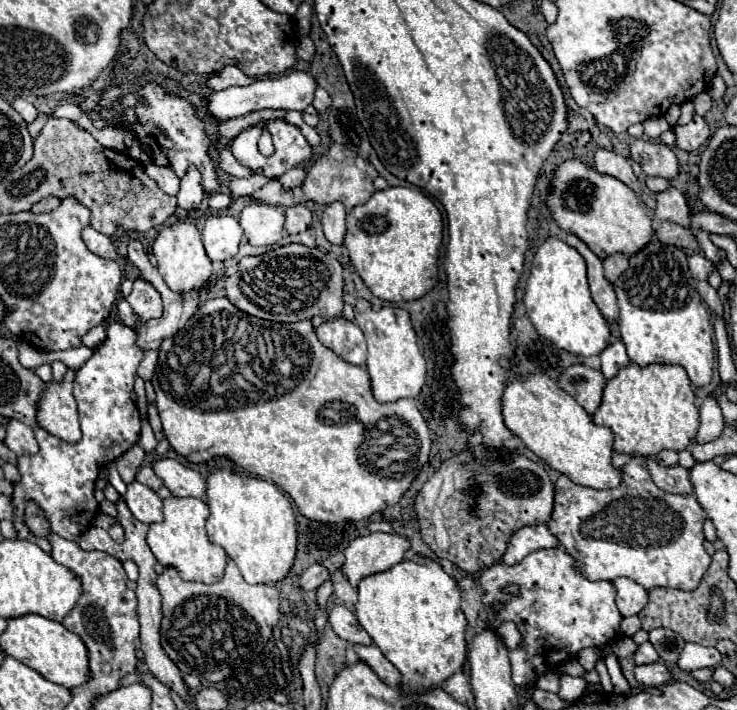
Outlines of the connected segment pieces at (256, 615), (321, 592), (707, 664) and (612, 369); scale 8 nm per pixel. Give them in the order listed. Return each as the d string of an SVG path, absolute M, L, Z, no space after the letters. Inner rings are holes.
M231 558L227 562L223 578L215 584L185 582L179 578L175 568L165 568L165 572L157 578L157 588L163 598L163 606L161 606L161 612L163 612L161 646L163 650L183 674L193 674L197 678L205 678L211 682L225 680L237 666L257 656L267 644L267 640L271 638L271 632L279 622L279 590L273 584L257 584L257 586L247 584L237 564Z
M325 580L319 588L317 588L317 606L325 610L329 598L333 596L333 582L331 580Z
M685 644L677 664L685 672L693 672L699 668L715 668L721 664L721 652L717 648L701 644Z
M619 340L611 346L607 346L603 352L601 352L601 372L605 378L613 378L621 366L627 366L631 364L627 352L625 352L625 344Z

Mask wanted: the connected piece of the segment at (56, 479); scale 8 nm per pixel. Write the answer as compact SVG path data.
M119 322L109 324L105 342L75 372L75 380L73 380L73 396L79 402L79 420L81 420L83 438L71 444L59 440L43 428L35 427L35 440L39 444L39 452L35 456L17 458L17 470L21 474L21 480L13 484L13 494L11 494L15 508L13 526L17 530L17 538L29 540L37 544L43 552L51 554L51 550L47 550L49 542L45 538L33 536L23 524L23 508L27 498L35 500L41 506L53 530L65 540L79 542L81 534L93 526L93 520L99 512L99 502L93 496L99 470L115 462L121 454L125 454L131 446L139 442L141 418L137 404L131 400L131 392L141 358L143 352L135 346L133 328L123 326Z

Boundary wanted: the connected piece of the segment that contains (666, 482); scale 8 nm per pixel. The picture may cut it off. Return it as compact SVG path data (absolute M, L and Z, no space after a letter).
M653 458L647 460L647 468L649 468L649 474L651 474L653 482L657 484L657 488L663 488L665 492L681 494L681 496L693 494L693 484L691 484L691 478L689 478L689 470L685 470L681 466L663 468Z

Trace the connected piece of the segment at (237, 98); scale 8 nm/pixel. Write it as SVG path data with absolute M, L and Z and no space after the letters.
M293 70L289 74L283 74L281 78L263 78L263 80L249 84L249 86L231 86L231 88L213 92L207 96L209 112L219 120L239 118L239 116L245 116L249 112L257 112L257 110L265 110L265 108L303 112L311 104L315 88L317 88L317 84L315 84L313 76L309 76L307 72Z

